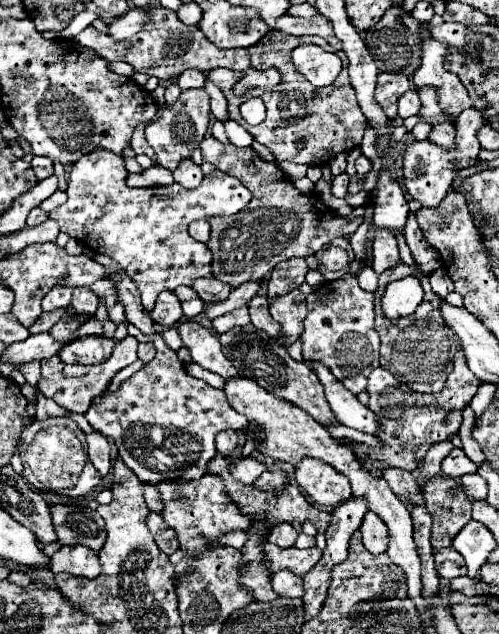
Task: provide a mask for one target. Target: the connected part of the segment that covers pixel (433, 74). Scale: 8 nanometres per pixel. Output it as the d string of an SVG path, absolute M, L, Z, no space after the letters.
M423 25L423 63L419 71L413 75L413 83L417 89L423 87L433 87L437 91L437 101L441 111L447 117L457 117L461 111L473 107L473 101L463 87L463 83L453 75L443 69L445 61L445 45L435 41L429 33L429 29Z

